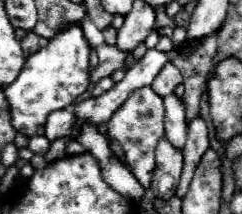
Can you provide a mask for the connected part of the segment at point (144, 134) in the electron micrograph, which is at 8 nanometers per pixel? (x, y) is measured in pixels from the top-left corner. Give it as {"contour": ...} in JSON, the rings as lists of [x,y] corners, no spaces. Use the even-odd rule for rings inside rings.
{"contour":[[[150,86],[142,87],[133,92],[107,123],[113,153],[129,167],[143,187],[149,187],[155,169],[155,145],[163,137],[163,99]]]}

